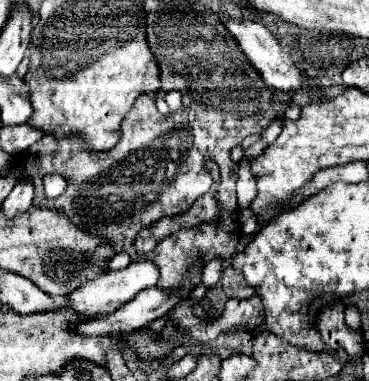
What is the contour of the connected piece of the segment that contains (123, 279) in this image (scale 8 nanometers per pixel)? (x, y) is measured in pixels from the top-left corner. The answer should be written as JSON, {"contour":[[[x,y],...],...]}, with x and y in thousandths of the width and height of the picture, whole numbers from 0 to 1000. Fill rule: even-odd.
{"contour":[[[358,688],[352,698],[314,709],[314,714],[282,714],[255,735],[238,735],[222,756],[206,756],[201,772],[184,777],[184,803],[201,808],[211,824],[255,829],[255,824],[293,824],[320,808],[320,798],[336,798],[358,787],[379,761],[412,756],[428,740],[428,703],[412,688]]]}

